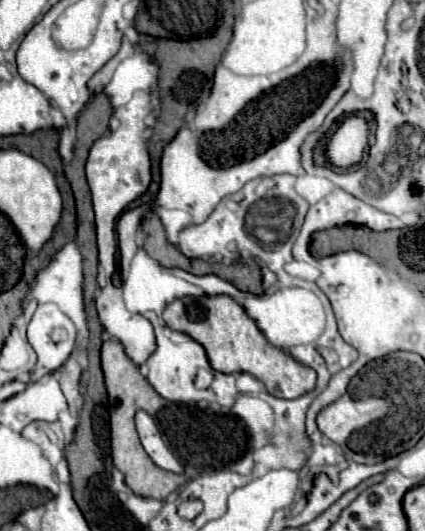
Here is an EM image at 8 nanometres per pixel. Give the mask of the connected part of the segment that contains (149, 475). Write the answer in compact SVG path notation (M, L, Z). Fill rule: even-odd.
M103 342L101 348L101 368L105 374L105 386L107 386L107 394L109 394L109 410L111 410L111 456L113 456L113 464L119 472L123 472L125 476L125 484L139 496L147 496L147 498L157 498L157 500L165 500L169 494L173 494L183 482L185 476L183 474L175 474L175 472L167 472L163 468L159 468L143 450L137 430L135 430L135 422L133 416L137 410L145 410L151 416L161 410L161 406L165 406L165 398L161 398L153 386L147 382L147 378L141 376L139 368L127 358L123 346L119 342Z

